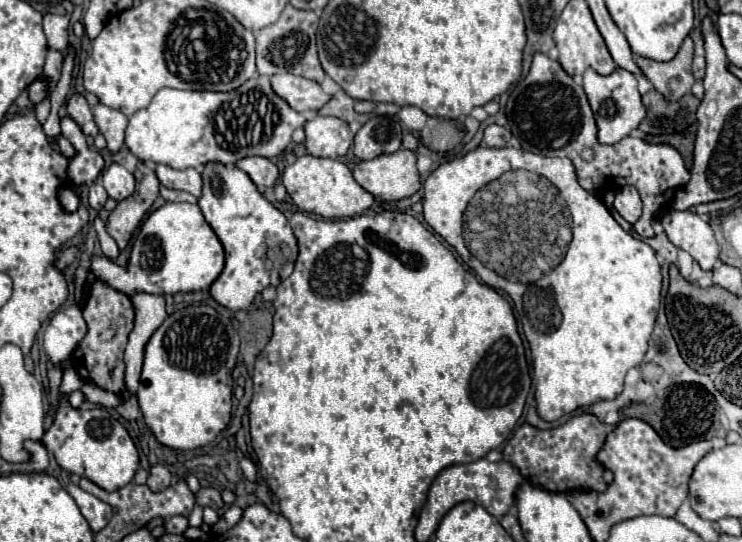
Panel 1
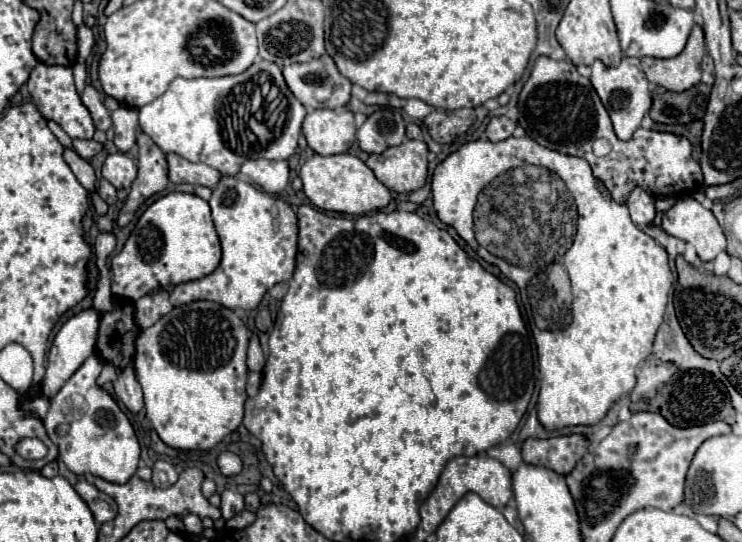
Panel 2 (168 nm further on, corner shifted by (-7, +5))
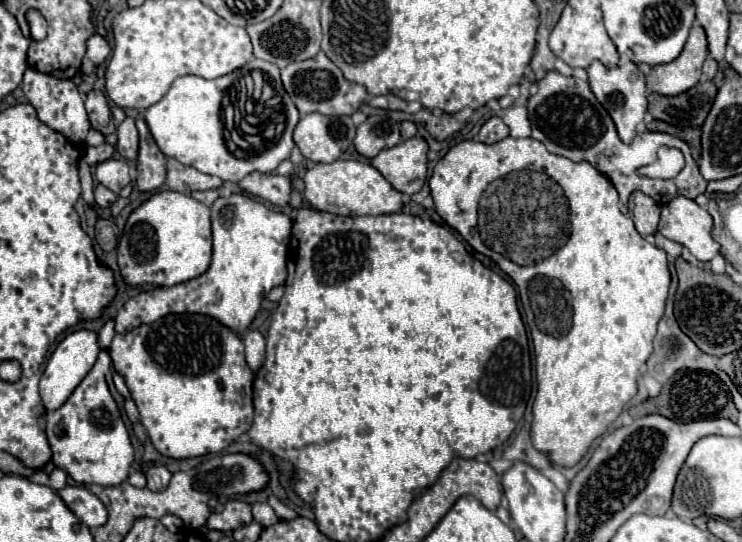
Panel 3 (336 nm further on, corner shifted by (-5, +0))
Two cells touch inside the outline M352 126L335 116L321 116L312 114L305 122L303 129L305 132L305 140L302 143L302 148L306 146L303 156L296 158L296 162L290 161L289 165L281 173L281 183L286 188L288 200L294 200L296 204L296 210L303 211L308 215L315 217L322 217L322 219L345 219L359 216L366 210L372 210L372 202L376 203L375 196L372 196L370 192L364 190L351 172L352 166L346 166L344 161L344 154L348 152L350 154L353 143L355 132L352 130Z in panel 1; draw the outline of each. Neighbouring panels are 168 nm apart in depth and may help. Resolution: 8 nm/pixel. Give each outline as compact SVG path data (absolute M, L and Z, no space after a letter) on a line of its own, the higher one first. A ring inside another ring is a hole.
M312 114L305 122L303 129L305 140L302 148L307 154L319 158L344 160L344 154L350 154L355 132L352 126L335 116Z
M307 152L290 161L281 173L281 183L286 188L288 200L294 200L296 210L322 219L345 219L359 216L366 210L372 210L375 196L364 190L351 172L352 166L346 166L346 161L332 158L319 158Z

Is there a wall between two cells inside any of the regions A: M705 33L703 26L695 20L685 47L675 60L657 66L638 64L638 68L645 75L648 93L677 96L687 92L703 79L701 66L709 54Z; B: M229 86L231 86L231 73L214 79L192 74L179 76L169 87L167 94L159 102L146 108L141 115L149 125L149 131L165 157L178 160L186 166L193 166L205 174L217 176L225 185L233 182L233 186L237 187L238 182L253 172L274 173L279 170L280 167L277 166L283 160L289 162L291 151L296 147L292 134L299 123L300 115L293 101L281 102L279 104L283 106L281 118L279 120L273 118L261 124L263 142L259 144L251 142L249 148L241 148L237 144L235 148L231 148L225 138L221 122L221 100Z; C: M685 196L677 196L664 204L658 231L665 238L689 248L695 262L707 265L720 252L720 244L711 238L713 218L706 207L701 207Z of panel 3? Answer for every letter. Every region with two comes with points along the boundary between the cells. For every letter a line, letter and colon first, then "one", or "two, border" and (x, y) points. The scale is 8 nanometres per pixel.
A: one
B: one
C: one

